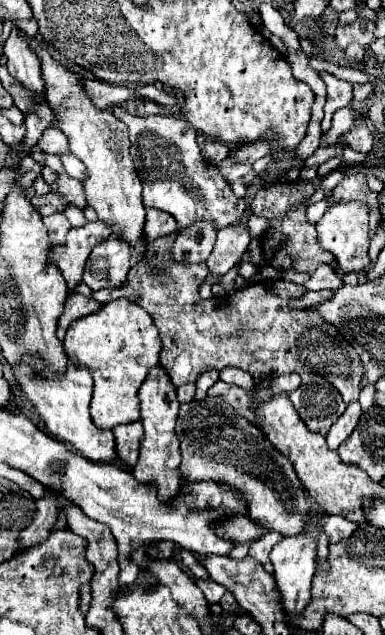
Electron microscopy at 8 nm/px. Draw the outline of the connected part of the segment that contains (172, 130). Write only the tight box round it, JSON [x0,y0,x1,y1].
[113,106,247,232]

